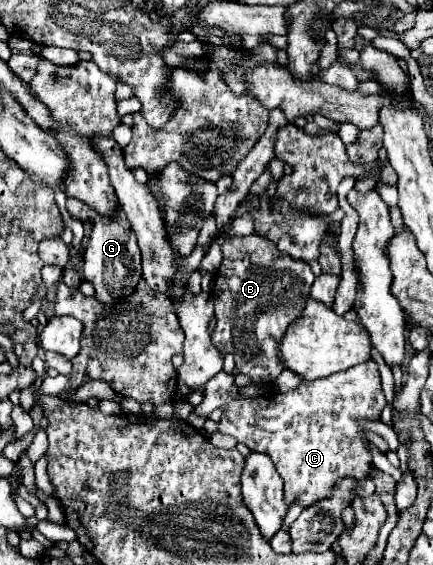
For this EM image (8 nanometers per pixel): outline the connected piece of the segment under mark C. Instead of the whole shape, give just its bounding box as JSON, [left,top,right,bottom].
[193,360,386,506]

